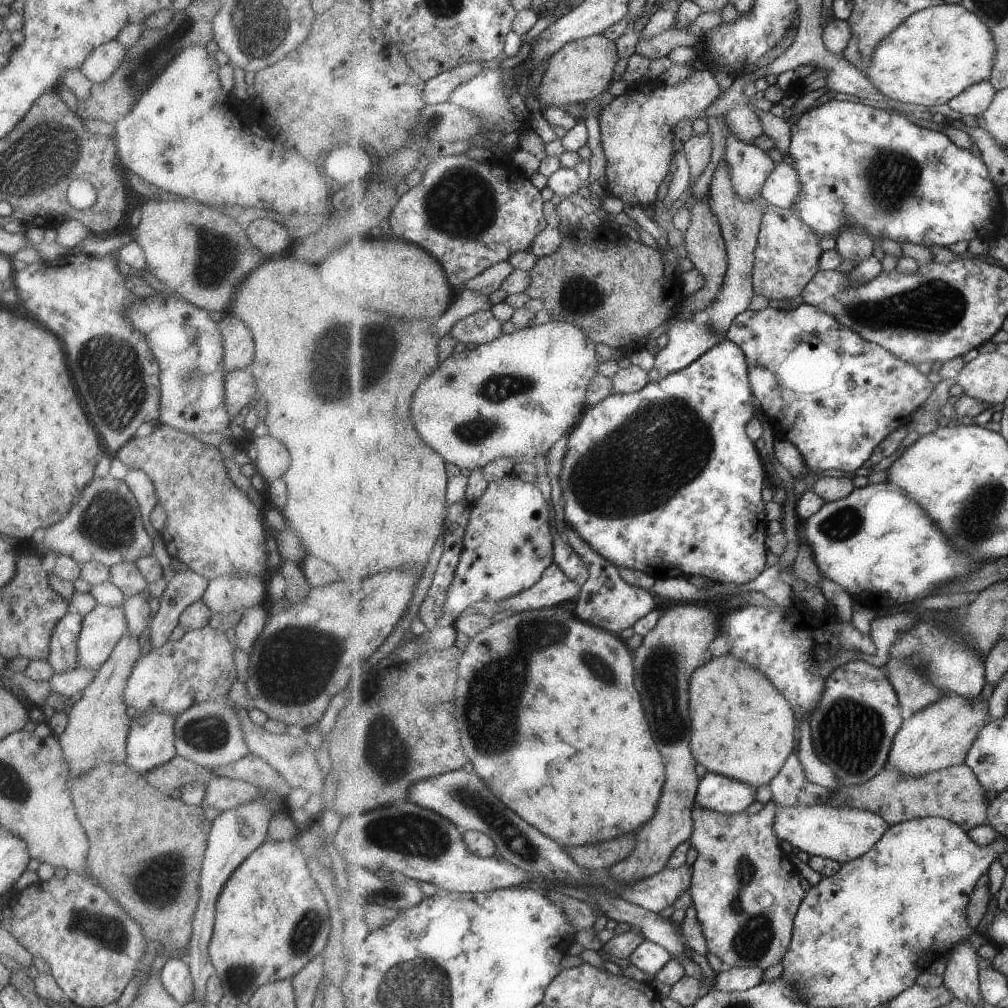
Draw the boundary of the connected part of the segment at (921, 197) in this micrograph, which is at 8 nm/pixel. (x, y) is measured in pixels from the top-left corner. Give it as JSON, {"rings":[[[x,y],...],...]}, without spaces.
{"rings":[[[825,101],[823,104],[808,110],[802,117],[792,125],[792,144],[788,151],[789,156],[795,159],[795,169],[799,174],[799,181],[802,183],[802,190],[799,192],[795,203],[789,208],[795,216],[804,224],[807,224],[811,231],[820,238],[832,237],[835,242],[842,234],[842,231],[850,227],[862,227],[867,231],[872,240],[878,244],[879,240],[890,239],[897,243],[909,242],[911,244],[929,246],[953,246],[957,242],[966,240],[971,242],[974,239],[993,240],[998,236],[1003,226],[1005,209],[1001,203],[1001,196],[998,187],[989,178],[989,168],[983,160],[973,156],[969,150],[959,148],[947,134],[940,131],[933,131],[922,126],[918,119],[913,120],[907,114],[901,114],[899,110],[890,105],[888,108],[873,108],[853,102]]]}

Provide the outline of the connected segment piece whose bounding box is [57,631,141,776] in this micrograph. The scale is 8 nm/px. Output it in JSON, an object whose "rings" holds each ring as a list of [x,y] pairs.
{"rings":[[[128,631],[124,633],[109,658],[94,672],[93,679],[85,686],[81,698],[68,710],[67,726],[57,738],[69,774],[77,776],[99,764],[124,762],[130,718],[127,717],[120,694],[140,652],[138,637]]]}

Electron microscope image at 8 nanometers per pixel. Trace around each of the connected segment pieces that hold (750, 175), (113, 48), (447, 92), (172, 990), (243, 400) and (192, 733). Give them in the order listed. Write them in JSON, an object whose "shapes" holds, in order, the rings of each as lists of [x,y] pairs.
{"shapes":[[[[726,120],[725,123],[728,126],[725,145],[726,162],[729,166],[730,180],[734,192],[741,201],[746,201],[747,203],[755,201],[762,194],[765,182],[767,182],[769,176],[776,170],[778,164],[777,162],[773,162],[771,156],[767,156],[766,152],[761,148],[738,138],[737,134],[732,132]]],[[[111,40],[97,46],[78,67],[92,84],[104,82],[120,66],[126,48]]],[[[483,61],[466,63],[427,81],[425,89],[426,102],[428,105],[447,103],[450,101],[451,94],[453,94],[461,84],[472,80],[477,74],[480,74],[487,65],[489,65],[489,63]]],[[[168,959],[158,972],[161,987],[181,1007],[192,1001],[192,983],[185,959]]],[[[249,369],[227,371],[224,374],[224,410],[234,418],[244,407],[250,404],[256,391],[256,385]]],[[[225,698],[193,704],[174,718],[174,748],[177,757],[189,760],[192,764],[213,769],[232,764],[248,754],[234,709],[223,702],[226,702]]]]}

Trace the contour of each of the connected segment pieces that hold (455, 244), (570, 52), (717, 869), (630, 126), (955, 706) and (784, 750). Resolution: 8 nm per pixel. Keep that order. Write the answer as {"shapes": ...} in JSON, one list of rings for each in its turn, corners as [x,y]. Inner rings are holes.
{"shapes":[[[[464,154],[432,159],[421,183],[410,188],[401,198],[395,199],[396,207],[389,214],[391,233],[403,241],[423,248],[441,262],[456,291],[491,266],[509,260],[517,252],[529,251],[535,238],[548,228],[543,212],[545,200],[541,190],[514,165],[505,168],[493,166],[489,161],[481,163],[469,160]]],[[[602,34],[573,40],[550,58],[542,83],[537,91],[541,109],[567,104],[587,104],[599,97],[612,83],[619,62],[617,44]]],[[[773,800],[757,814],[743,812],[735,815],[703,811],[695,802],[695,829],[690,842],[697,850],[698,858],[692,865],[689,891],[709,951],[730,968],[759,968],[766,971],[781,963],[792,942],[798,909],[808,894],[801,886],[801,873],[792,864],[793,857],[785,854],[782,841],[776,834],[777,812]]],[[[710,69],[696,71],[687,82],[676,86],[660,85],[647,81],[643,84],[637,83],[628,86],[626,92],[622,96],[616,97],[600,115],[602,146],[606,153],[607,188],[611,194],[627,205],[653,205],[663,192],[665,178],[672,172],[671,160],[676,154],[675,148],[673,148],[674,132],[672,129],[674,124],[679,122],[681,118],[695,120],[695,118],[703,116],[701,111],[709,108],[719,96],[721,96],[719,82],[715,80]]],[[[947,694],[942,700],[939,700],[939,703],[919,710],[917,713],[913,713],[910,718],[904,720],[898,735],[894,737],[894,744],[886,763],[889,769],[885,770],[898,771],[905,777],[921,777],[937,770],[963,765],[966,763],[972,744],[975,743],[975,740],[978,740],[979,732],[991,720],[987,701],[982,701],[981,698],[977,701],[969,701],[960,695]]],[[[721,656],[692,677],[689,690],[691,748],[708,773],[716,773],[750,786],[769,785],[784,768],[795,748],[796,718],[781,692],[771,688],[755,668]],[[727,686],[727,708],[725,708]]]]}

